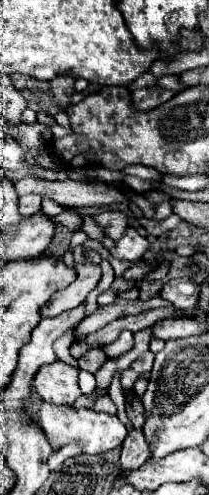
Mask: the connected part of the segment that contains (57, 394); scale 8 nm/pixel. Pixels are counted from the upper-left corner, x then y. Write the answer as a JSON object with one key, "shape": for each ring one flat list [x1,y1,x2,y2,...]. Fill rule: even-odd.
{"shape":[[55,361,51,365,43,365,35,379,35,391,43,401,53,405,73,405,77,397,81,397,81,389,77,385,79,369,67,365,63,361]]}

